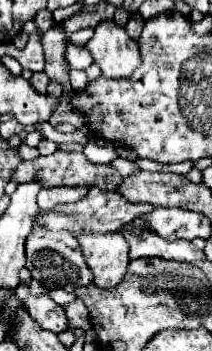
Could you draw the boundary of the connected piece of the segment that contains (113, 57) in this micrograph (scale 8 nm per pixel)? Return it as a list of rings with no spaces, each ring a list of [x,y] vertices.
[[[114,20],[100,22],[86,48],[106,78],[128,78],[140,66],[138,42]]]

